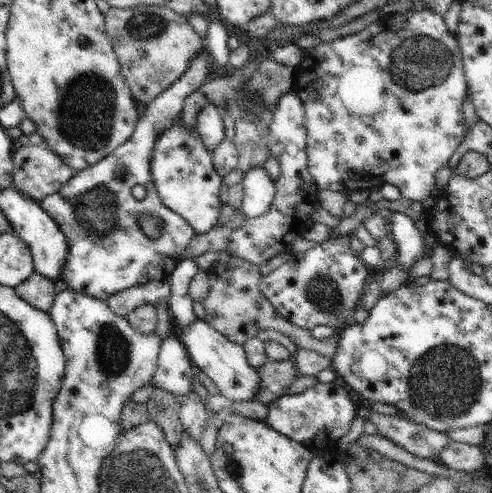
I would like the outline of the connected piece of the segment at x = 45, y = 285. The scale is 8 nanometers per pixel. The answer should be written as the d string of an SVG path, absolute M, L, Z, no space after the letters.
M34 271L15 291L22 300L25 300L38 310L49 313L52 303L61 289L59 282L54 282Z

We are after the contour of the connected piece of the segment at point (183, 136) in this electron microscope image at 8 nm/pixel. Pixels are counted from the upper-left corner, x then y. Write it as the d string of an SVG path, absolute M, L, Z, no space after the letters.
M178 117L157 136L150 159L151 181L166 208L182 216L196 235L206 234L218 225L220 216L220 186L223 178L216 172L213 156L204 146L195 129L189 129Z

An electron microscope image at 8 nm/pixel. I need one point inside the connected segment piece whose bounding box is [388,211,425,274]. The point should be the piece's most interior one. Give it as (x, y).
(409, 239)

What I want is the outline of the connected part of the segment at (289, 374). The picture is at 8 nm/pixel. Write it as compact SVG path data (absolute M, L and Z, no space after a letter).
M293 357L271 363L266 362L257 371L261 383L255 400L267 407L286 395L296 377L300 376Z

